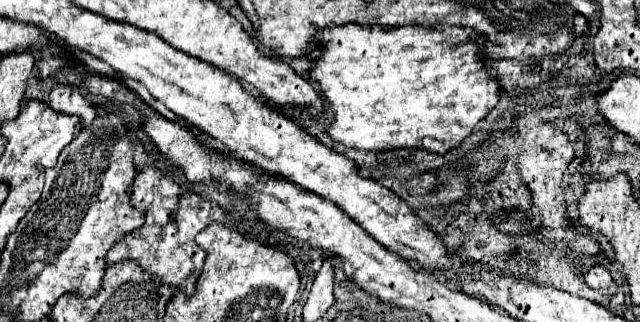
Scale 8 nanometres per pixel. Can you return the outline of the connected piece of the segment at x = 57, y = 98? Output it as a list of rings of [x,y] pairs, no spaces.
[[[57,83],[53,85],[51,93],[49,93],[49,105],[61,113],[67,115],[79,115],[81,117],[81,127],[89,127],[91,121],[97,117],[97,111],[93,105],[89,105],[83,95],[79,93],[79,89],[71,83]]]

